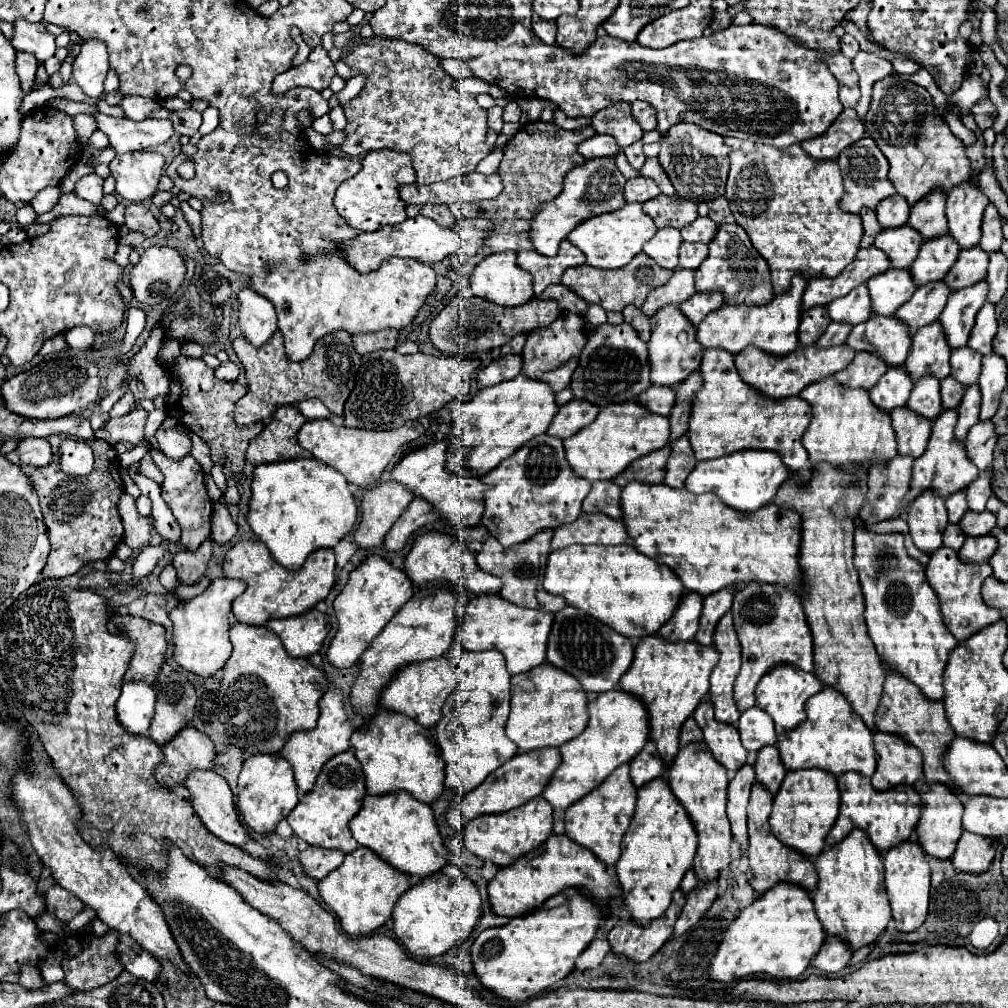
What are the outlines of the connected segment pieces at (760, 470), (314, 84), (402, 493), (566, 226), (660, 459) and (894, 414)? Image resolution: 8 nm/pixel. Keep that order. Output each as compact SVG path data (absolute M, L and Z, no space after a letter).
M747 449L721 459L699 461L685 479L685 487L691 493L707 493L707 491L715 493L723 503L727 503L737 511L755 511L775 497L777 489L785 479L787 479L787 469L779 453L773 455L773 451Z
M317 45L315 49L311 49L305 63L277 75L273 81L273 89L310 87L320 92L329 87L334 75L333 61L329 59L327 51L321 45Z
M397 481L379 483L373 489L367 489L361 499L361 521L355 531L355 543L361 549L383 545L389 527L411 501L413 493Z
M613 157L591 159L591 161L585 161L581 167L573 167L565 177L563 191L549 203L543 203L541 207L537 207L537 215L533 215L531 219L529 237L531 237L533 249L545 257L557 255L559 243L567 239L569 231L573 231L579 223L583 223L589 217L609 213L625 205L623 185L625 185L625 177L617 169Z
M663 447L659 451L653 451L637 461L633 461L621 475L613 477L611 481L617 485L617 487L625 487L627 483L631 481L639 481L639 483L649 483L649 485L657 485L657 483L663 483L663 477L665 477L665 463L667 463L667 457L669 457L671 449L669 447Z
M907 407L891 411L891 423L897 435L897 451L899 455L909 455L913 459L925 453L929 435L931 435L931 421L915 415Z

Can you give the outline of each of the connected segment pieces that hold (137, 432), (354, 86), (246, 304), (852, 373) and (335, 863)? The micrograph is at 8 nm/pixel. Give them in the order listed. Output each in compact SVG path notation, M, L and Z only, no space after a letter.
M133 411L123 417L109 419L101 429L95 431L95 437L107 441L110 445L115 445L117 441L141 445L145 441L145 433L143 433L145 419L147 419L147 411Z
M355 75L355 77L347 79L347 81L345 81L345 87L337 93L339 105L345 105L349 99L357 97L357 93L363 89L363 85L365 85L365 77L363 77L363 75Z
M249 287L239 291L237 301L239 301L237 325L243 337L251 345L257 347L265 345L277 331L277 315L273 303Z
M857 353L853 357L851 365L847 365L843 371L839 371L835 375L835 379L845 387L861 387L861 389L869 391L885 371L887 371L887 365L881 363L881 359L877 359L877 355Z
M307 847L305 851L299 853L299 861L305 875L317 881L327 877L333 869L337 869L343 863L343 857L345 857L343 851L321 849L321 847Z

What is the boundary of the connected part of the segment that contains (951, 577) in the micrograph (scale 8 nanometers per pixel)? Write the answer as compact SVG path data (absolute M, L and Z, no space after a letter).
M941 547L939 551L935 551L931 555L931 561L925 569L925 577L927 577L927 583L933 587L933 591L939 597L941 615L943 615L947 629L953 633L953 637L959 643L969 639L971 635L975 635L983 627L989 627L989 625L993 625L995 621L1001 619L999 611L987 607L981 599L983 579L991 577L991 575L993 575L993 569L987 561L985 563L965 563L965 561L959 559L959 555L953 549Z

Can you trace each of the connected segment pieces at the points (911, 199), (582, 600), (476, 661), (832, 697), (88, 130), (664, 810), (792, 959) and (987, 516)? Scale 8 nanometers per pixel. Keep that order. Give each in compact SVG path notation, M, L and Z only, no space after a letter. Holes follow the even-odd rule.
M899 75L877 81L873 85L873 97L871 107L867 113L867 135L875 139L877 147L883 151L883 155L889 161L889 181L893 181L893 187L909 205L915 205L921 201L931 189L951 191L953 187L967 183L971 177L971 163L965 155L965 145L951 133L949 125L933 115L933 99L925 87L919 87L915 83L903 81Z
M571 545L553 551L547 561L543 579L547 593L561 595L567 605L573 605L601 623L613 627L625 637L655 635L663 623L671 619L679 601L685 595L683 583L669 567L641 555L633 545Z
M461 651L459 657L451 659L451 667L459 685L445 701L443 717L439 719L435 733L445 761L445 783L461 791L459 795L467 795L517 753L517 745L505 735L505 723L510 713L511 675L507 673L505 659L499 651Z
M823 687L821 693L813 695L807 705L807 719L801 727L785 731L779 735L779 755L785 769L823 769L835 777L845 771L857 771L865 777L871 777L875 771L875 749L873 733L867 729L863 719L849 707L845 697L833 687Z
M81 113L81 115L75 115L73 121L75 121L75 133L77 133L77 139L79 139L79 143L85 145L87 139L91 137L91 133L97 129L97 121L95 121L91 115L87 115L87 119L85 119L83 113Z
M663 777L645 783L637 795L635 815L623 837L621 857L615 865L621 897L631 913L631 919L641 927L649 925L653 919L663 915L671 903L671 895L679 889L683 875L691 869L697 849L695 827L681 807L681 803L671 793Z
M777 883L755 903L745 907L739 917L727 927L717 953L711 959L707 975L719 983L739 981L757 973L765 973L777 979L795 979L809 967L811 959L815 969L823 973L839 973L847 967L851 951L849 945L837 937L825 939L825 931L805 889L789 883ZM815 953L817 959L813 959Z
M967 511L965 517L959 521L959 527L967 537L981 537L981 535L989 535L995 523L997 523L995 515L989 511L983 511L983 513Z

